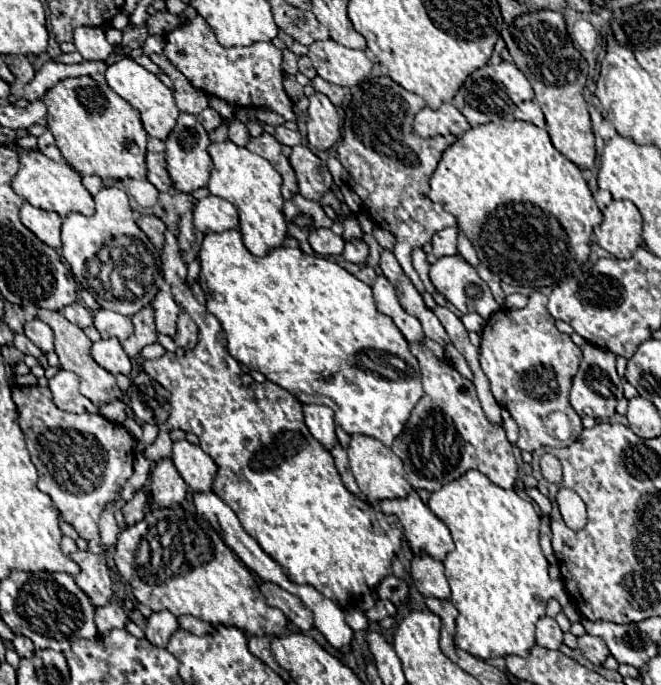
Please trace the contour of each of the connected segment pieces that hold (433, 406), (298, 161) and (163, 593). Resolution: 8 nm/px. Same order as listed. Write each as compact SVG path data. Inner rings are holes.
M424 343L408 345L420 363L424 387L424 395L412 409L404 431L392 443L392 451L404 463L408 483L414 489L436 491L468 469L476 469L502 489L512 489L518 469L512 443L506 439L502 425L494 425L486 419L472 381L462 377L448 361L438 359ZM428 419L432 419L434 425L428 425Z
M306 145L292 147L290 163L296 171L300 193L310 201L320 201L322 195L332 187L332 175L326 163L316 157Z
M150 511L142 521L122 527L114 547L118 573L130 583L134 597L152 611L168 609L176 617L192 615L212 625L242 627L248 636L280 635L286 627L284 613L266 605L250 569L198 513Z

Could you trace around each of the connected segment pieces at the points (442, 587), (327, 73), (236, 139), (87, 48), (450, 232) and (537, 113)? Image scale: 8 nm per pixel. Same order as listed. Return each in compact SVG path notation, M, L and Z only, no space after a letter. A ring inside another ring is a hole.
M414 557L412 579L422 597L450 599L450 587L444 577L444 565L432 557Z
M332 39L312 43L308 47L308 57L322 79L340 87L352 87L364 81L372 69L372 61L364 51L348 49Z
M234 117L232 119L226 119L226 123L228 123L228 139L232 143L244 147L246 141L248 141L248 129L246 129L246 125L242 121L234 119Z
M78 27L74 31L74 45L86 61L106 61L112 53L102 27Z
M446 227L442 231L438 231L432 237L432 253L436 259L446 257L446 255L456 255L456 237L458 237L458 227Z
M524 101L524 103L520 103L520 105L514 109L514 117L516 117L516 119L522 119L522 121L528 121L528 123L534 123L536 127L546 129L546 121L544 121L542 109L538 107L536 101Z

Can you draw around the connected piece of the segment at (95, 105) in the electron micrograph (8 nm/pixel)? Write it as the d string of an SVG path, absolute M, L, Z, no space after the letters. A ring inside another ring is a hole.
M70 77L58 81L54 87L50 87L44 93L44 103L48 109L46 123L48 129L56 137L56 145L62 153L62 157L78 171L88 175L98 175L102 179L146 179L146 131L140 123L138 111L124 101L120 95L116 95L106 83L100 83L92 77Z

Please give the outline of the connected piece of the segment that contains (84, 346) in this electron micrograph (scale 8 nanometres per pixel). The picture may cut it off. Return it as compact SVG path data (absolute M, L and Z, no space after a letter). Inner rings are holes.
M38 309L36 317L40 321L44 321L46 325L50 325L50 329L54 331L54 351L60 359L60 367L62 369L68 369L72 373L76 373L80 377L80 393L84 397L88 397L94 405L98 403L104 403L106 399L114 399L114 395L122 395L122 391L118 389L116 385L116 379L112 373L108 373L106 369L102 369L90 355L90 347L92 347L92 341L84 335L84 331L70 323L62 313L58 311L50 311L50 309Z

